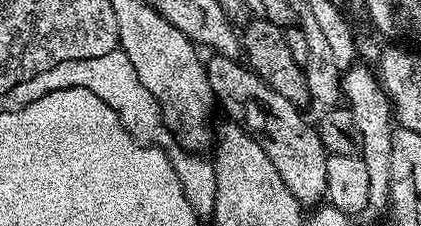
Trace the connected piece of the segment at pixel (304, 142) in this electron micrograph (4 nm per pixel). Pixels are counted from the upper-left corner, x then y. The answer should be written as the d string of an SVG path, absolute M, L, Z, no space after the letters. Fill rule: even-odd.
M215 53L209 57L205 59L208 84L217 105L230 113L227 114L229 121L243 126L256 140L256 144L264 148L268 160L272 160L276 172L280 172L280 180L288 184L288 192L296 196L299 204L310 208L321 203L326 198L328 155L317 129L311 123L310 126L306 123L302 115L305 113L294 106L292 100L284 100L280 92L272 92L272 88L268 88L268 84L264 84L264 80L260 80L260 76L238 58Z

